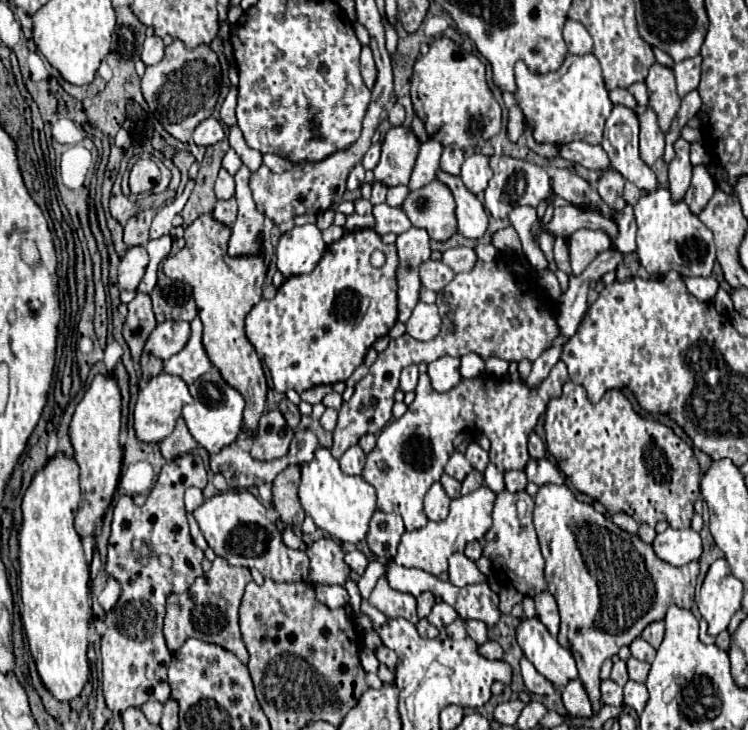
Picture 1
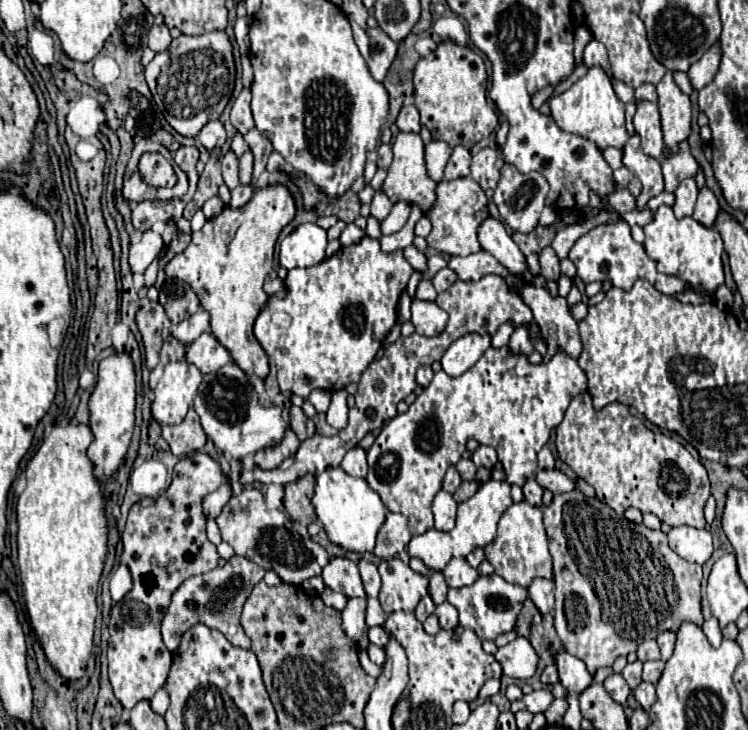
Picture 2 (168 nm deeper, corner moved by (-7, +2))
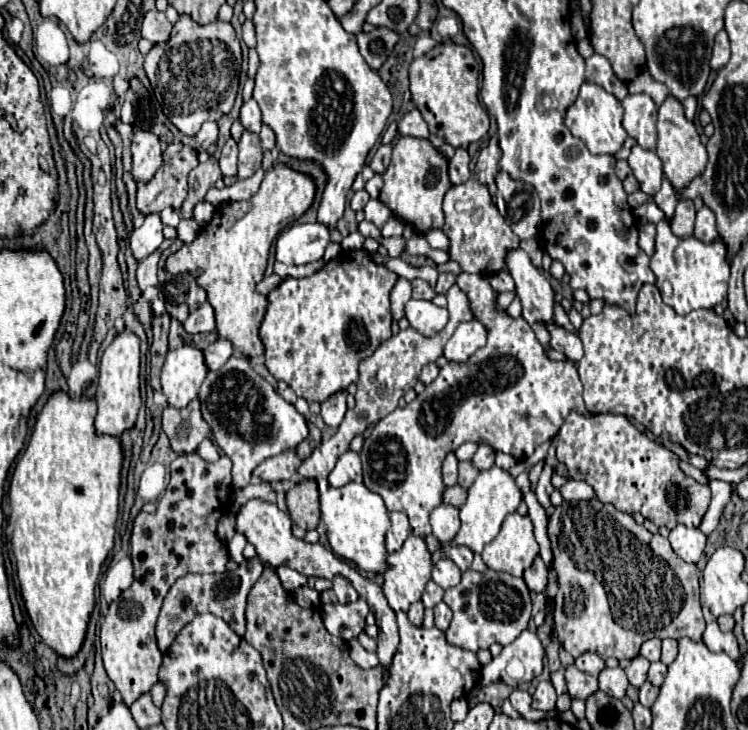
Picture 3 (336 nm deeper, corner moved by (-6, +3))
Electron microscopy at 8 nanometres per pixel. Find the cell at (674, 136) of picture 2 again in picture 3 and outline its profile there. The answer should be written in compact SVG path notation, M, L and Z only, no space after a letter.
M666 96L664 104L658 108L658 158L664 164L666 178L674 184L674 188L684 188L694 176L700 176L704 172L704 166L708 162L708 154L704 144L700 142L700 136L696 132L696 126L684 116L684 106L674 96Z

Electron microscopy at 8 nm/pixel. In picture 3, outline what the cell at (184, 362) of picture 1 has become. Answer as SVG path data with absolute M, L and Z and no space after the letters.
M216 340L210 348L206 348L202 354L204 354L204 362L206 362L206 368L208 370L218 370L222 364L228 362L230 354L234 352L234 348L230 346L228 340Z

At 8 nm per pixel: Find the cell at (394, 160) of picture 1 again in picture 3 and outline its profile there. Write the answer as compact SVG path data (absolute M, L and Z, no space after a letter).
M400 136L396 140L392 162L384 172L384 188L380 192L380 200L394 212L394 216L402 218L406 224L412 224L418 232L428 228L442 228L442 198L448 186L452 184L448 178L446 158L442 158L428 140L414 136Z

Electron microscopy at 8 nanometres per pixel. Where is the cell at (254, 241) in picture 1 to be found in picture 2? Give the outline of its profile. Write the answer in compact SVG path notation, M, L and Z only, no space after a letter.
M247 149L239 157L239 179L241 179L241 183L251 183L251 173L253 173L253 153Z

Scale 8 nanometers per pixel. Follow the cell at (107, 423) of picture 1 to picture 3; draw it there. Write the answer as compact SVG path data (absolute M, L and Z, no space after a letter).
M124 330L118 334L112 344L104 350L100 358L100 382L96 388L96 434L120 438L126 430L134 428L138 408L140 408L140 340L136 334Z

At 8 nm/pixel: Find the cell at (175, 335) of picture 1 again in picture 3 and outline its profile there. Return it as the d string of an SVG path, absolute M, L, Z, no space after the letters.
M204 302L196 312L188 316L184 322L184 330L188 334L202 334L202 332L212 332L214 330L214 310L208 302Z

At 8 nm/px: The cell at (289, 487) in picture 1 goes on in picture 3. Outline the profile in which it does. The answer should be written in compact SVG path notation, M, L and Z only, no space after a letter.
M302 480L286 492L286 504L290 518L302 528L312 530L320 520L320 504L318 504L318 486L312 480Z

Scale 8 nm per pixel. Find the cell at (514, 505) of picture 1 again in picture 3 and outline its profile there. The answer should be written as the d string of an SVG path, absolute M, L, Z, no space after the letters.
M518 512L508 514L502 522L500 534L482 550L482 560L486 562L486 566L490 570L498 570L498 572L508 572L512 576L522 576L522 572L526 568L532 566L532 562L538 556L538 542L534 538L534 526L530 522L528 516L522 516Z

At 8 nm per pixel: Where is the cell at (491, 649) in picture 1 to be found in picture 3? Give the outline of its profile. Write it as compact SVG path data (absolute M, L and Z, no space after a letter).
M524 630L512 644L504 646L490 664L482 668L480 684L490 686L494 682L506 682L508 686L516 686L520 682L530 682L542 674L542 658L542 642L534 632Z

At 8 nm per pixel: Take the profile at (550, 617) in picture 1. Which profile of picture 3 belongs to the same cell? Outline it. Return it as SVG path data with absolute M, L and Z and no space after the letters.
M538 556L536 562L524 572L524 582L528 584L528 588L532 592L538 592L538 594L544 594L546 586L548 586L548 570L542 562L542 558Z

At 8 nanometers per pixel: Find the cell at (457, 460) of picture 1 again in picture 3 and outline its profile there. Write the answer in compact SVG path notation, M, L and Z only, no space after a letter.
M460 462L458 466L458 484L462 488L470 488L472 482L476 480L478 476L478 470L472 466L472 462Z

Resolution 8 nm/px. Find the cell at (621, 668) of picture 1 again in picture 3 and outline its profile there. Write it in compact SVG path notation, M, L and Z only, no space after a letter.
M640 656L632 658L630 666L626 668L626 676L628 676L628 680L630 680L630 684L632 684L634 688L640 688L640 686L646 682L648 666L650 666L650 662L648 662L646 658L640 658Z

